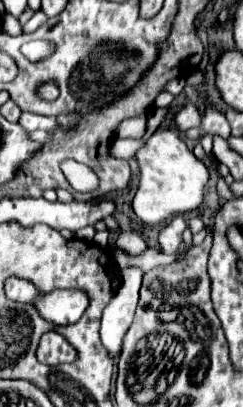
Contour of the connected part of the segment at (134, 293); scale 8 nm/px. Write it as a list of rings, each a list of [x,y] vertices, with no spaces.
[[[124,268],[122,270],[122,284],[110,304],[104,308],[100,338],[108,350],[108,356],[116,360],[122,350],[122,338],[132,324],[134,310],[138,304],[138,290],[142,284],[144,272],[140,268]]]

